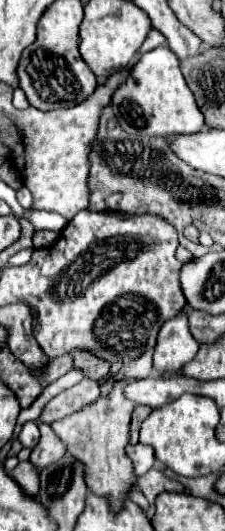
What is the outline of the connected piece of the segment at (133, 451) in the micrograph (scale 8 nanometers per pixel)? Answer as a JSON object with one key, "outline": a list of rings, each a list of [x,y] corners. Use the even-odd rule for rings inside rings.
{"outline":[[[127,444],[125,452],[133,460],[135,476],[145,474],[155,464],[155,454],[153,454],[153,448],[151,446],[145,446],[145,444],[135,444],[135,446],[133,444]]]}

